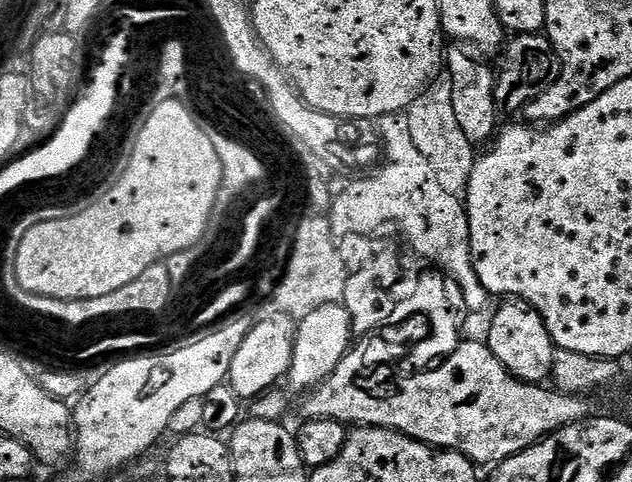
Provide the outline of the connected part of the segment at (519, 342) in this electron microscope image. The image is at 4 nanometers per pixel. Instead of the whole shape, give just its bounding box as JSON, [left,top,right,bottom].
[486,297,558,384]

